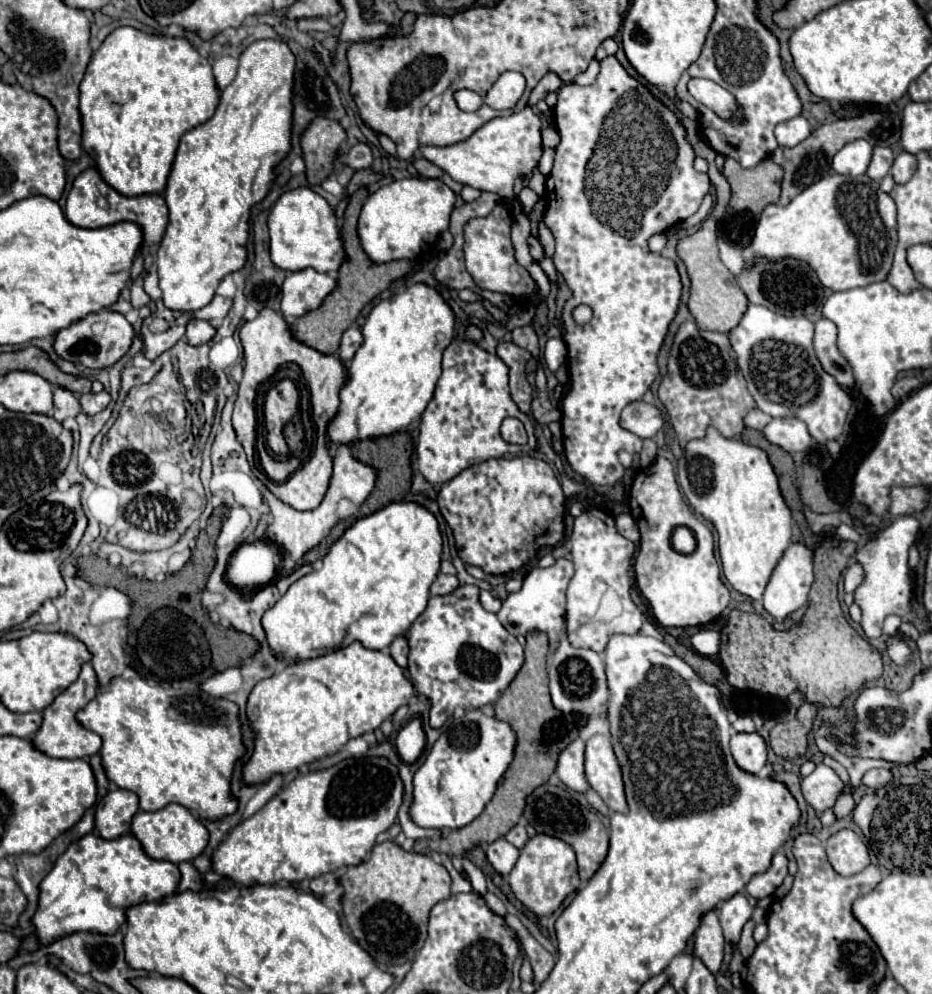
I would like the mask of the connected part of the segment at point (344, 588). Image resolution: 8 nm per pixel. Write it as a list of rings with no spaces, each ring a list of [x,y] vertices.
[[[392,502],[382,510],[360,518],[350,526],[330,552],[324,556],[324,566],[296,580],[288,592],[262,616],[266,638],[276,656],[290,656],[292,660],[316,658],[320,652],[342,648],[360,640],[370,650],[384,650],[392,640],[404,634],[412,622],[424,612],[430,586],[436,580],[442,560],[442,534],[436,516],[418,502]]]

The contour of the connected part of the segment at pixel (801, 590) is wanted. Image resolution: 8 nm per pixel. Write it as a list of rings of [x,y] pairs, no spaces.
[[[794,542],[786,548],[784,556],[778,560],[768,586],[764,590],[764,610],[774,616],[776,620],[784,620],[788,614],[792,614],[794,610],[798,610],[800,606],[806,604],[808,600],[808,590],[814,582],[814,572],[812,572],[812,550],[802,544],[802,542]]]

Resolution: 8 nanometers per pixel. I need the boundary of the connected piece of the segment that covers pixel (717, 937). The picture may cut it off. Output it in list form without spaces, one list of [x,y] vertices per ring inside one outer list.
[[[716,910],[704,914],[700,928],[696,930],[694,956],[700,956],[700,960],[704,960],[704,966],[712,974],[720,972],[720,966],[724,960],[724,936],[722,936],[722,930],[718,924]]]

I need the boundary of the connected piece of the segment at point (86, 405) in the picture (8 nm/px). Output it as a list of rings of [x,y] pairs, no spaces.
[[[90,392],[90,394],[82,394],[82,396],[80,396],[82,410],[84,410],[86,414],[90,414],[90,416],[102,412],[102,410],[110,404],[110,400],[112,400],[112,398],[110,398],[108,392],[100,392],[100,394]]]

